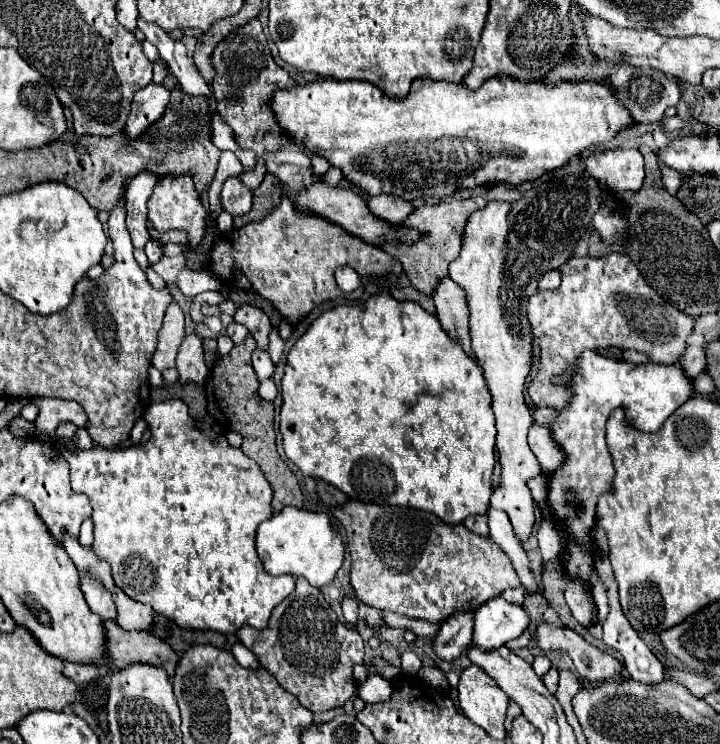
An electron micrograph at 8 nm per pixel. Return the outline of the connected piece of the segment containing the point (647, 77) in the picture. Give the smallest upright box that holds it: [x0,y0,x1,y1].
[610,68,680,124]

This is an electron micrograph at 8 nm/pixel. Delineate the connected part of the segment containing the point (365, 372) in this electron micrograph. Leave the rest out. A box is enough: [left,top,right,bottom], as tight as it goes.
[280,290,496,524]

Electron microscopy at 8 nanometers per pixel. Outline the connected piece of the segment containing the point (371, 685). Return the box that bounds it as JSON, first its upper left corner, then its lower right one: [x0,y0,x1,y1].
[358,674,392,702]

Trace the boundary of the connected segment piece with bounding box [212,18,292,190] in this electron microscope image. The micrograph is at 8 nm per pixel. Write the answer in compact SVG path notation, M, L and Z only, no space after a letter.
M254 18L248 24L230 32L212 54L212 62L216 68L216 76L212 80L212 92L216 98L216 108L218 108L220 116L224 118L224 122L234 130L238 146L242 150L254 150L256 152L254 168L250 172L240 174L242 184L246 184L246 188L250 188L250 190L256 190L262 184L264 176L268 174L264 154L292 144L292 138L278 124L276 114L272 110L274 92L278 92L282 88L276 82L268 82L264 76L266 52L268 52L266 44L268 42L266 42L266 36L262 32L260 20Z

